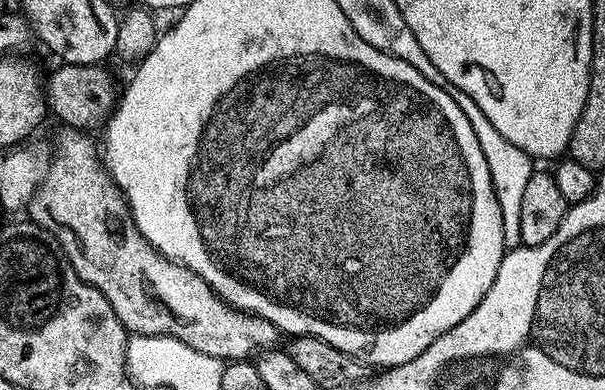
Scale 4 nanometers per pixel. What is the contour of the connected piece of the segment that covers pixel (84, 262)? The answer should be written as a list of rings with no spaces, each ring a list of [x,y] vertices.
[[[82,131],[67,132],[58,149],[56,147],[56,171],[47,173],[42,186],[34,192],[28,206],[29,220],[40,227],[52,231],[64,247],[76,275],[84,283],[96,287],[112,303],[112,311],[120,319],[127,334],[144,336],[172,336],[182,340],[204,355],[229,363],[244,361],[255,355],[265,354],[279,348],[280,331],[268,319],[230,308],[222,298],[215,296],[213,289],[204,284],[196,274],[190,272],[177,261],[170,261],[157,253],[140,235],[130,218],[130,210],[119,192],[117,185],[110,180],[96,145],[89,141]]]

